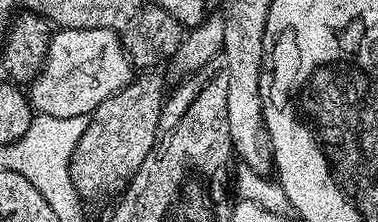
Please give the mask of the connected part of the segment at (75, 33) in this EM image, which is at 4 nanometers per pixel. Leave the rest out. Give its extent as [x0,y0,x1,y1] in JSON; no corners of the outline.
[27,28,135,118]

